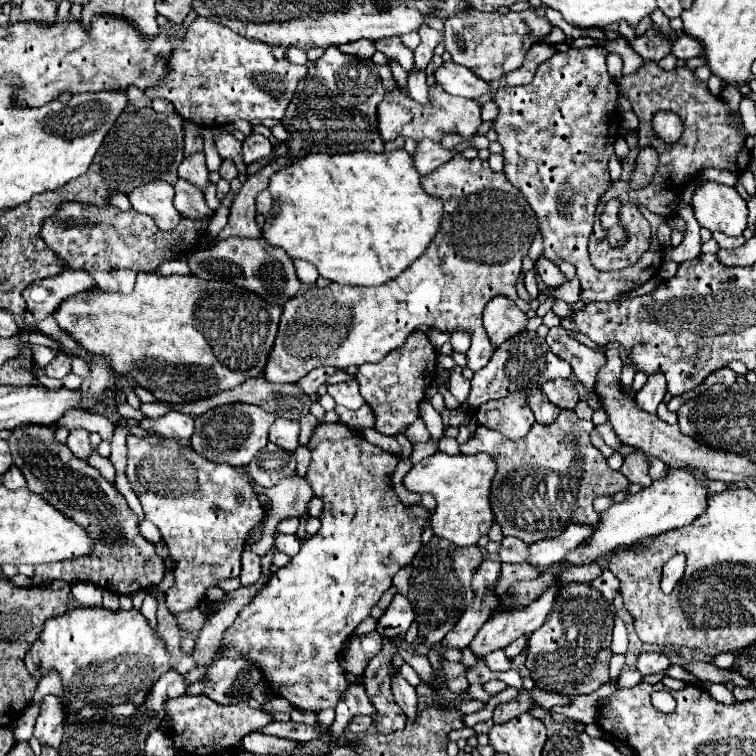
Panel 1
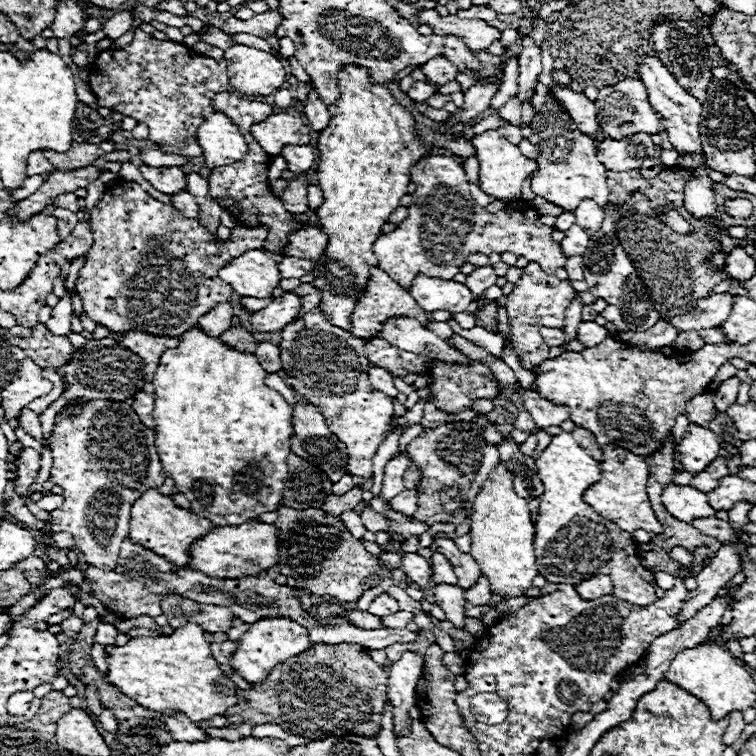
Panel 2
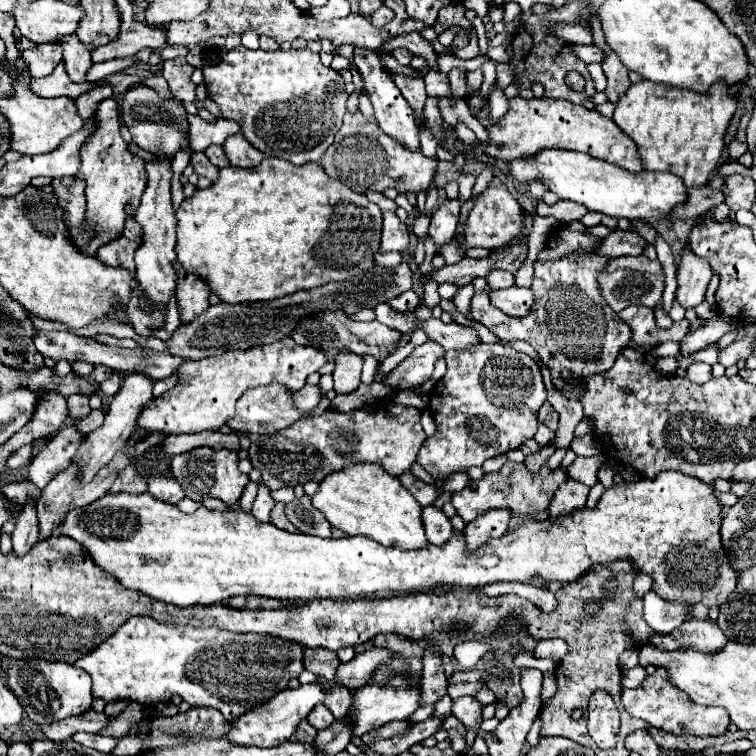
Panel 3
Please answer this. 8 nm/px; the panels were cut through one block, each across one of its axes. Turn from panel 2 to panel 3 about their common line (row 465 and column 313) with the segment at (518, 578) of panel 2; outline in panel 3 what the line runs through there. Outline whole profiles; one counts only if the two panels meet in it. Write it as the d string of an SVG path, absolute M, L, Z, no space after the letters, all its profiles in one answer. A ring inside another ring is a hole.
M362 462L334 472L320 484L320 490L312 496L312 504L326 514L334 528L340 528L348 536L368 536L384 546L396 546L402 550L426 548L430 544L424 532L422 506L402 482L382 470L380 464Z

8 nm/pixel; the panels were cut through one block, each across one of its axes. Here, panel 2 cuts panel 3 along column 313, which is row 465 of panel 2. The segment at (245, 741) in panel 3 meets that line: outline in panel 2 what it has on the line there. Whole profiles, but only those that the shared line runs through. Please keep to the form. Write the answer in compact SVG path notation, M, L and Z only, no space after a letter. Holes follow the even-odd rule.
M688 424L688 430L678 448L680 448L680 462L684 470L696 476L714 462L714 458L718 456L720 444L712 430L696 424Z

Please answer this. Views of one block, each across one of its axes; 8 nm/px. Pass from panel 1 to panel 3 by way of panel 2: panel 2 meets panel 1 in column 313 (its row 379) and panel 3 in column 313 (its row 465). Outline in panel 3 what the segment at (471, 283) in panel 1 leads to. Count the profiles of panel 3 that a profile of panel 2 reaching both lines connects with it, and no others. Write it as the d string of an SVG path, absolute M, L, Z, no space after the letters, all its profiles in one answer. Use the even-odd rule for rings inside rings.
M290 336L272 342L254 346L248 350L230 350L220 356L210 356L198 362L184 362L178 368L182 384L158 396L144 406L138 424L148 432L166 432L166 434L190 434L202 430L218 430L234 416L236 400L248 390L268 384L282 384L288 392L296 392L306 384L306 378L312 372L318 372L324 364L330 362L330 356L324 350L298 346Z

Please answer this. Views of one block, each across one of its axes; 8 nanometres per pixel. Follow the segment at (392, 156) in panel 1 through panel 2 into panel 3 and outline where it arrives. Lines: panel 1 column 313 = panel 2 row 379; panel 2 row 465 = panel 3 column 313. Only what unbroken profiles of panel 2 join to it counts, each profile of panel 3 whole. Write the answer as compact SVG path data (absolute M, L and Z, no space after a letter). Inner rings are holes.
M264 158L260 166L256 168L236 168L236 166L226 166L220 170L218 180L204 190L196 190L192 198L186 198L182 202L180 208L176 212L176 220L178 220L178 244L176 244L176 254L178 254L178 262L188 270L194 272L198 276L202 276L214 294L218 294L224 302L256 302L256 300L272 300L272 298L280 298L284 294L292 294L298 290L308 290L314 286L322 286L328 284L332 280L350 280L354 276L366 274L374 268L374 254L380 250L380 234L382 234L382 212L380 208L370 202L364 194L356 194L354 190L350 190L346 184L342 184L336 178L330 178L320 164L316 162L308 162L302 166L294 166L286 160L278 160L278 158Z

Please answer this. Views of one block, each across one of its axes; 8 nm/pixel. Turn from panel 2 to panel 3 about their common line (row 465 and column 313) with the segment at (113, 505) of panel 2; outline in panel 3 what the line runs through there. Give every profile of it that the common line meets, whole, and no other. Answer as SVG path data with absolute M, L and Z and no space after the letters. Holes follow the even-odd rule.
M238 46L220 64L204 68L204 82L208 98L218 104L222 118L238 122L254 148L296 166L322 158L346 114L348 94L340 72L324 66L320 56L308 48L264 52Z

